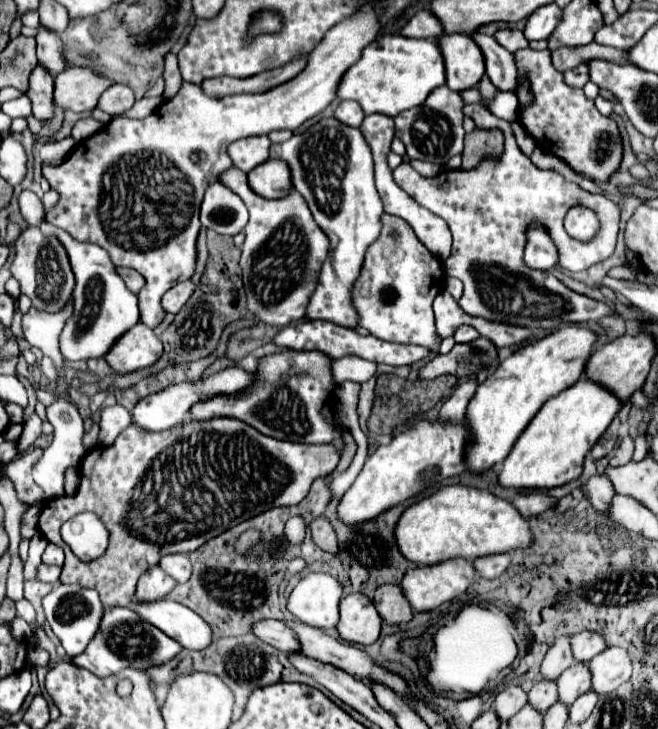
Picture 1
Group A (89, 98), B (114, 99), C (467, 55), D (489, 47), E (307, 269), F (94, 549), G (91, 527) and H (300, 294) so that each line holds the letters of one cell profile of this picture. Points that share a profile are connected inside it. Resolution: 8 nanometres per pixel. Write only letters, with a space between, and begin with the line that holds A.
A
B
C
D
E H
F G

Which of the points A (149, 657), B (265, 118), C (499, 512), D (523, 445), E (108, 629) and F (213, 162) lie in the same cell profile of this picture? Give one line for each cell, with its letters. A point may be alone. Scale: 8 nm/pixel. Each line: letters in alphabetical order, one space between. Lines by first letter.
A E
B F
C
D

